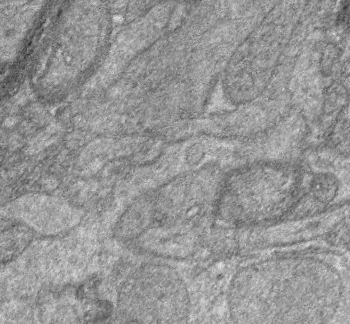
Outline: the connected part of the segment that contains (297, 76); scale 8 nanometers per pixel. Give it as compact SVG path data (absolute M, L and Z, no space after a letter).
M312 23L312 29L303 41L287 83L287 89L292 99L292 107L299 109L306 120L305 149L319 147L326 143L325 131L320 125L320 116L323 112L325 91L334 81L331 76L325 75L321 69L322 51L326 44L325 27L322 24Z

